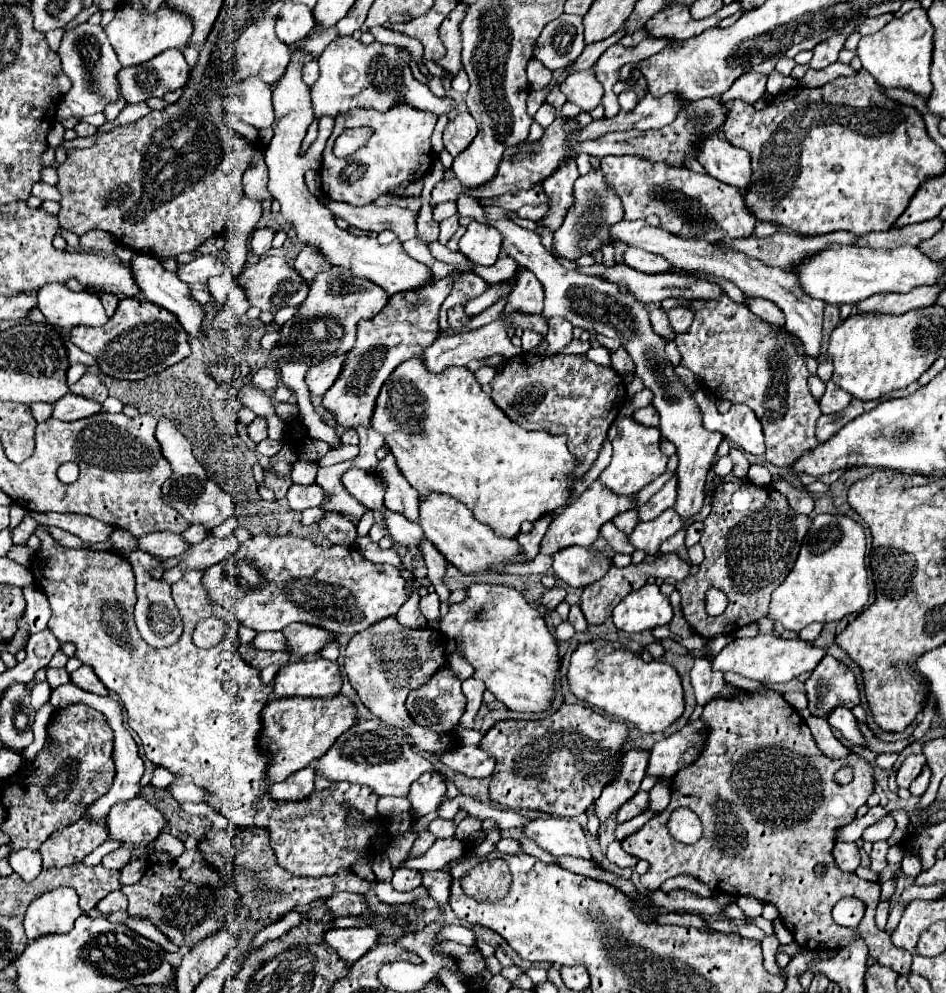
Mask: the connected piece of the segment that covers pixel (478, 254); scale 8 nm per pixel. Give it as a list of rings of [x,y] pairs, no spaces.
[[[472,221],[466,235],[460,239],[460,251],[476,265],[494,265],[500,253],[500,243],[502,235],[494,227]]]

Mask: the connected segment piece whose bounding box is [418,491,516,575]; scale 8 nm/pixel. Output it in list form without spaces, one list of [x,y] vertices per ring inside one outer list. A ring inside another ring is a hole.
[[[428,493],[420,503],[418,525],[424,531],[424,537],[434,543],[434,547],[462,573],[466,575],[486,575],[492,563],[508,565],[508,555],[516,555],[516,539],[494,535],[492,527],[474,519],[474,515],[454,497],[444,493]]]

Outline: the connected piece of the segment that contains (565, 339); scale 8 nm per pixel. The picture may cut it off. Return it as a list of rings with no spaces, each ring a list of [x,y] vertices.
[[[552,317],[550,321],[550,331],[546,335],[550,347],[546,351],[546,355],[558,353],[562,347],[566,347],[572,341],[572,323],[568,323],[564,317]]]

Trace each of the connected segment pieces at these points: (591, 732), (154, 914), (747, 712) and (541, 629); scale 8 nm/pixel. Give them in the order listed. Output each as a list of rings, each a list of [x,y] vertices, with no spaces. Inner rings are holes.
[[[562,703],[558,711],[540,721],[500,721],[482,739],[480,747],[496,757],[496,769],[490,781],[490,801],[512,807],[544,811],[560,817],[576,817],[600,797],[602,789],[614,781],[622,769],[622,745],[628,739],[628,727],[612,721],[590,707]]]
[[[150,861],[138,883],[124,887],[124,895],[128,897],[130,915],[148,917],[172,943],[176,943],[178,947],[192,949],[196,943],[200,943],[202,939],[210,937],[220,927],[224,927],[230,919],[236,919],[238,909],[242,905],[240,905],[240,893],[236,891],[234,885],[230,883],[224,887],[196,885],[184,881],[180,877],[180,871],[182,869],[174,861],[172,863]],[[232,899],[234,899],[234,907],[232,907]]]
[[[774,689],[740,691],[734,697],[714,697],[704,707],[700,721],[710,727],[706,747],[696,763],[684,767],[674,775],[670,805],[654,819],[650,819],[640,831],[622,841],[622,849],[626,853],[650,863],[650,869],[640,875],[640,883],[644,885],[644,889],[656,891],[670,877],[694,875],[702,879],[712,891],[732,897],[756,897],[758,901],[776,905],[776,909],[780,911],[780,919],[792,933],[794,941],[802,949],[810,951],[840,949],[852,941],[852,931],[834,923],[832,907],[842,897],[858,897],[866,903],[866,915],[860,923],[860,937],[868,943],[870,957],[878,959],[880,965],[886,965],[900,975],[908,975],[912,967],[912,953],[896,947],[890,935],[874,925],[874,911],[880,903],[878,883],[864,881],[856,873],[840,871],[832,859],[832,847],[838,837],[836,831],[852,823],[856,819],[858,807],[862,807],[874,793],[874,765],[870,765],[856,753],[850,753],[842,759],[826,757],[818,749],[808,725],[798,715],[798,711],[790,703],[786,703],[784,697]],[[844,765],[854,767],[854,779],[848,785],[838,785],[834,781],[834,775]],[[678,807],[688,807],[702,821],[704,835],[694,845],[680,843],[668,833],[666,823],[672,811]],[[816,865],[826,867],[826,873],[822,877],[814,873]]]
[[[484,583],[470,585],[466,601],[450,605],[450,611],[442,617],[440,631],[444,631],[448,639],[456,639],[464,657],[474,667],[474,677],[484,681],[486,689],[494,693],[496,699],[508,709],[520,713],[542,713],[550,709],[550,703],[554,701],[556,671],[560,667],[558,645],[554,635],[548,631],[542,615],[516,589]]]

